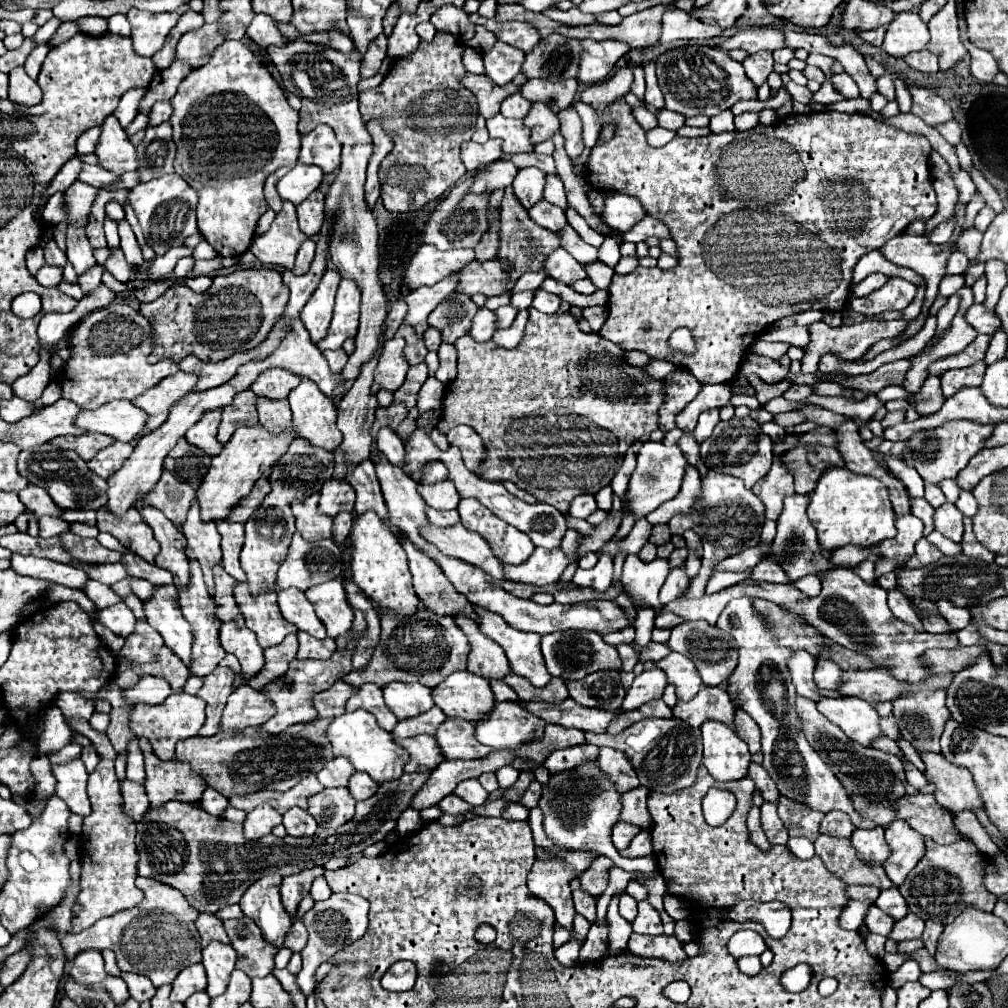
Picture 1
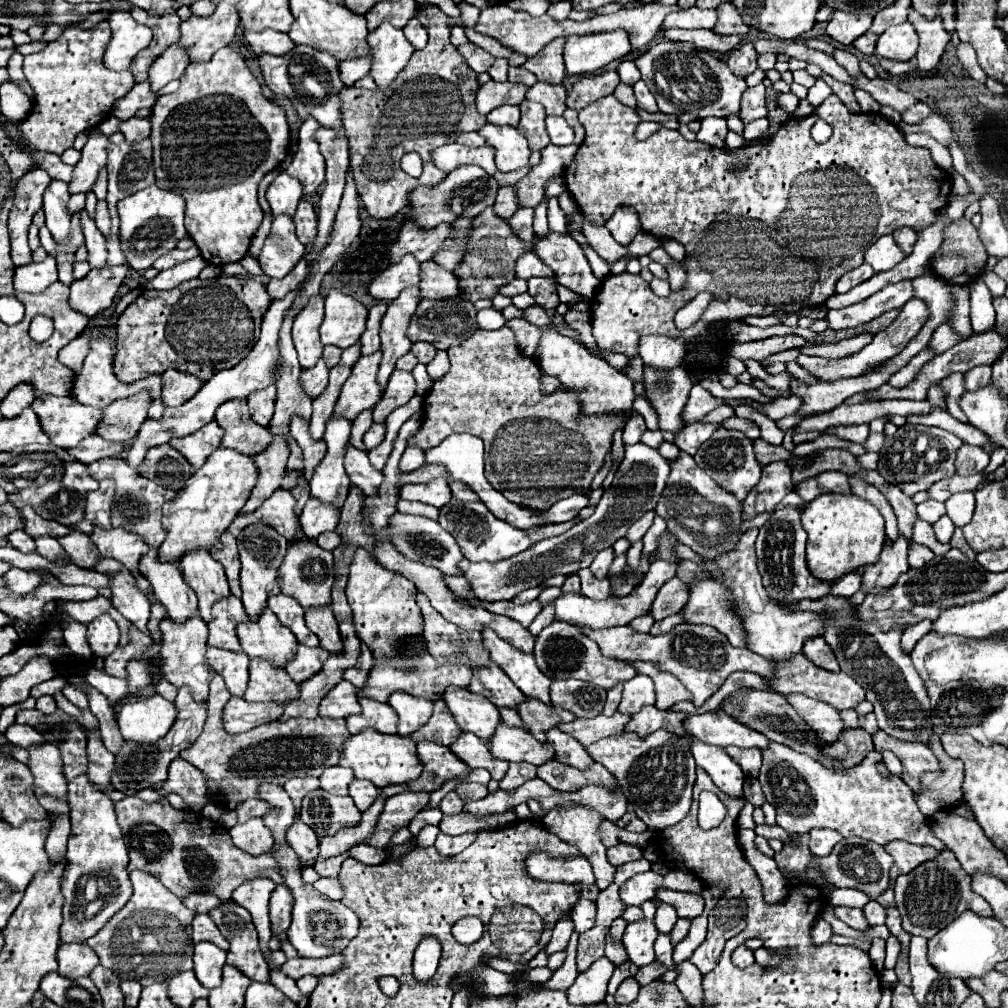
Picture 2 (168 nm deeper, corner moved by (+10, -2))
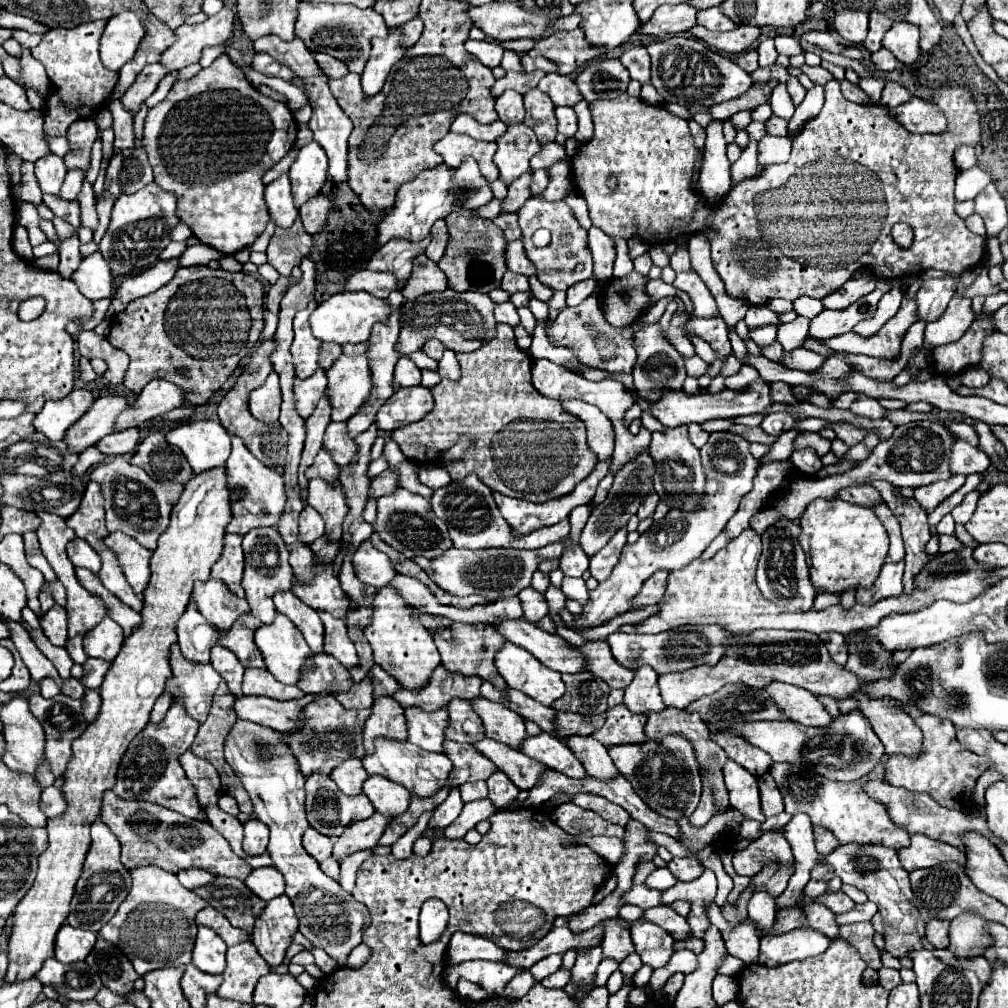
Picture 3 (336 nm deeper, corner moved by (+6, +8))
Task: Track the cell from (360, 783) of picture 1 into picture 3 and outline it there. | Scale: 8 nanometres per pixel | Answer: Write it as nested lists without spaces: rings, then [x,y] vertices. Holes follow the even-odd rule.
[[[370,776],[364,782],[364,794],[372,800],[374,808],[380,814],[386,814],[390,818],[404,814],[410,804],[410,794],[404,790],[404,786],[388,782],[388,778],[380,776]]]

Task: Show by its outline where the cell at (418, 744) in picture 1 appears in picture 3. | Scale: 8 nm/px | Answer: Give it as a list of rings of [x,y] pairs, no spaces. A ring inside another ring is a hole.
[[[446,740],[444,754],[454,762],[454,770],[448,778],[448,786],[488,780],[494,772],[498,772],[498,768],[486,756],[482,756],[474,744],[458,744]]]

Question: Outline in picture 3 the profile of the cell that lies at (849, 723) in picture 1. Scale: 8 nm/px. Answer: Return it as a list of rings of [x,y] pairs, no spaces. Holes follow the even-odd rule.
[[[772,682],[770,686],[766,686],[766,692],[788,720],[800,722],[804,726],[828,726],[828,722],[832,720],[832,716],[816,700],[816,696],[804,688]]]

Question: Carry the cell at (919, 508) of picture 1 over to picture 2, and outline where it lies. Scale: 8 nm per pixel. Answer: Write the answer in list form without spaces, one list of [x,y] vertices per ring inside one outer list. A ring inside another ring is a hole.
[[[920,518],[914,522],[912,542],[918,542],[918,544],[924,544],[924,546],[928,546],[928,548],[930,548],[934,554],[938,554],[938,556],[950,550],[950,544],[940,544],[940,542],[936,540],[936,536],[934,536],[934,530],[932,530],[932,526],[930,526],[928,522],[920,520]]]

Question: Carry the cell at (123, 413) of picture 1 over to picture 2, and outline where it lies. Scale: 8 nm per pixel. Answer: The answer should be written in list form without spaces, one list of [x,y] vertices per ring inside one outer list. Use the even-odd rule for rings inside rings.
[[[42,394],[32,402],[34,412],[40,416],[44,432],[58,448],[72,448],[82,438],[92,436],[102,422],[102,410],[84,406],[72,396]]]

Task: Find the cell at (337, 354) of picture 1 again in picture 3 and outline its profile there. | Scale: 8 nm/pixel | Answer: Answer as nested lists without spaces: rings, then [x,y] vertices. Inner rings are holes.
[[[318,368],[310,378],[306,380],[294,380],[294,404],[296,404],[296,412],[300,418],[308,418],[312,416],[318,400],[324,396],[326,390],[326,374],[322,368]]]

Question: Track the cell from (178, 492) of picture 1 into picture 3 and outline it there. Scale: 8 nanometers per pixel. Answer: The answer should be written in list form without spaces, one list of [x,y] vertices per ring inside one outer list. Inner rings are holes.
[[[112,456],[108,462],[96,466],[90,480],[98,482],[102,488],[108,532],[122,532],[140,542],[146,550],[156,550],[156,542],[160,534],[166,532],[170,512],[176,506],[184,486],[174,482],[156,482],[144,470],[132,466],[124,456]]]

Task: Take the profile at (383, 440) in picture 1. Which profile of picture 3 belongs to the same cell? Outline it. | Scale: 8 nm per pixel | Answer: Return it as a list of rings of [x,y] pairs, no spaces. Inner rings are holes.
[[[423,386],[400,388],[378,410],[376,426],[384,432],[392,432],[406,423],[422,419],[428,412],[432,412],[432,408],[434,408],[434,402],[429,389]]]

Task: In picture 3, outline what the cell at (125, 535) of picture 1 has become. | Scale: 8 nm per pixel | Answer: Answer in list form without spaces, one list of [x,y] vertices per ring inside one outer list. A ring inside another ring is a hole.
[[[112,532],[106,538],[106,546],[116,554],[116,560],[126,576],[126,580],[130,582],[132,590],[136,596],[142,596],[144,588],[148,586],[150,580],[150,550],[144,550],[134,538],[128,538],[126,534],[118,534]]]

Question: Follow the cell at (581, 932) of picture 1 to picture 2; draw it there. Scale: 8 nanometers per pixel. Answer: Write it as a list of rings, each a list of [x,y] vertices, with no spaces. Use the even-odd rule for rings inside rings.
[[[572,932],[568,948],[566,948],[566,960],[564,960],[564,964],[546,982],[550,988],[568,990],[572,986],[572,982],[576,980],[576,976],[578,976],[578,968],[576,968],[576,944],[578,944],[578,932]]]

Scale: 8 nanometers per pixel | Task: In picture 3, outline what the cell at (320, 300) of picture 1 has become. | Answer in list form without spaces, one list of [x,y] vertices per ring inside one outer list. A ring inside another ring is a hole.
[[[312,300],[294,318],[294,342],[290,346],[290,354],[292,354],[296,378],[300,378],[300,380],[308,378],[310,374],[314,374],[318,370],[318,348],[322,342],[312,336],[310,324],[308,324],[308,316],[312,314],[312,310],[316,306],[318,304]]]

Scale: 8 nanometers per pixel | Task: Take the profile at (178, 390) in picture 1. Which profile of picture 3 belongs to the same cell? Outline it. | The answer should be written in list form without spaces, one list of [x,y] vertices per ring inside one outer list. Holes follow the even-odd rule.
[[[118,394],[98,396],[90,410],[66,432],[64,442],[68,444],[68,450],[80,454],[88,446],[102,440],[106,434],[112,434],[116,416],[124,412],[128,406],[128,398],[122,398]]]

